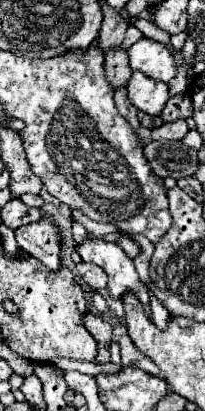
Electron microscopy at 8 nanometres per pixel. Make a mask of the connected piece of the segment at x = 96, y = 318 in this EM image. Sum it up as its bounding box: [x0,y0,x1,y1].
[84,312,112,364]

